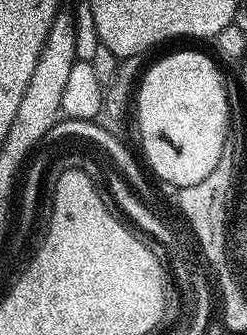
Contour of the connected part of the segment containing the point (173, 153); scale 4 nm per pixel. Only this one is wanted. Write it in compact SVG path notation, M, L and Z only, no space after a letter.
M176 50L158 59L152 67L148 66L139 79L134 94L136 126L140 129L138 146L144 151L144 161L159 180L196 182L196 178L204 178L204 174L212 170L212 162L216 162L216 154L220 154L220 137L230 129L230 98L228 102L221 67L209 58L200 50Z

